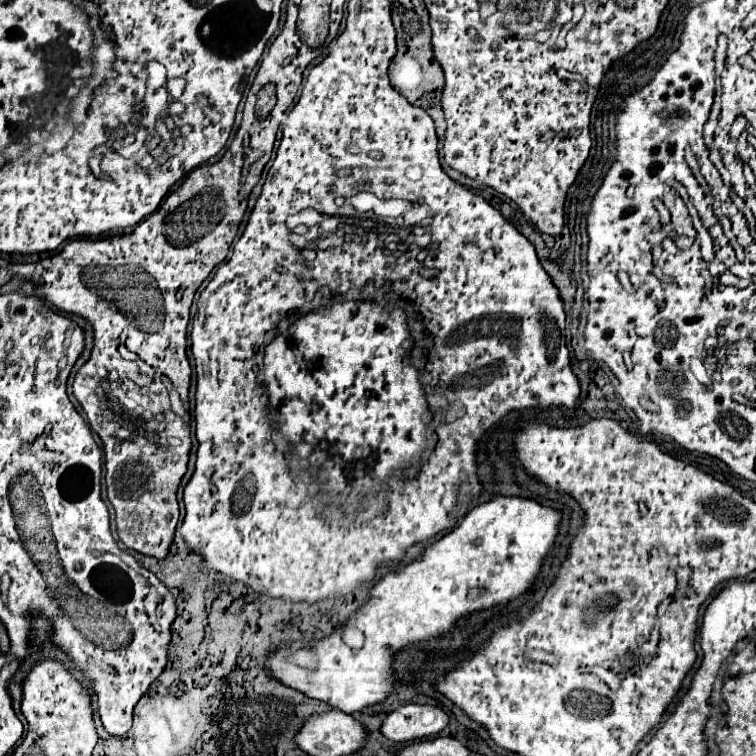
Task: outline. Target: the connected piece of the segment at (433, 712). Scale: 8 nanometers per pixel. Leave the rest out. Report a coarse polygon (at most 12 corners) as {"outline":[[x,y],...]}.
{"outline":[[403,705],[383,721],[393,741],[435,737],[449,715],[435,705]]}

